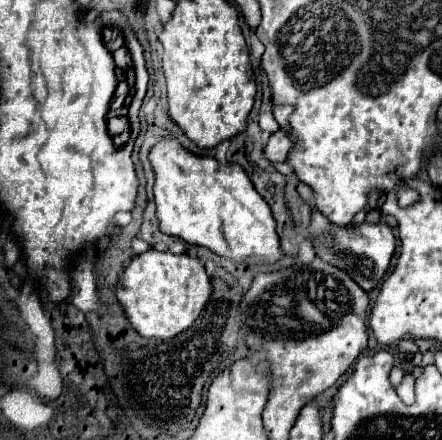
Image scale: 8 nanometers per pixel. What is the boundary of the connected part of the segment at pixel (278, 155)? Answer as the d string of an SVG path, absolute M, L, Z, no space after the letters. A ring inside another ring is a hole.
M280 129L276 133L272 133L272 137L268 139L266 147L264 147L264 157L270 163L284 163L288 159L288 151L292 147L290 137Z

